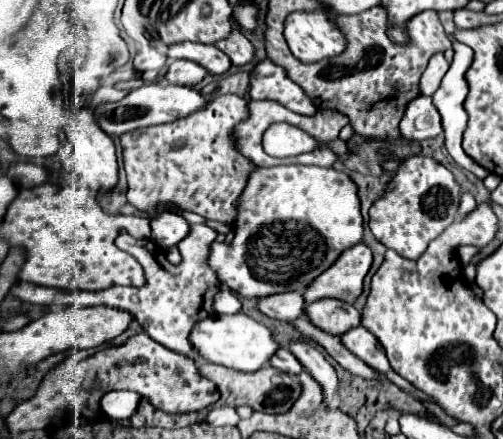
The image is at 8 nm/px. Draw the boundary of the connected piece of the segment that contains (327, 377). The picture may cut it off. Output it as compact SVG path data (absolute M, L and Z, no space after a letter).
M291 342L289 350L301 362L303 370L309 372L323 390L323 404L325 408L335 406L335 398L339 394L339 378L335 368L325 360L325 356L311 344L311 342Z

